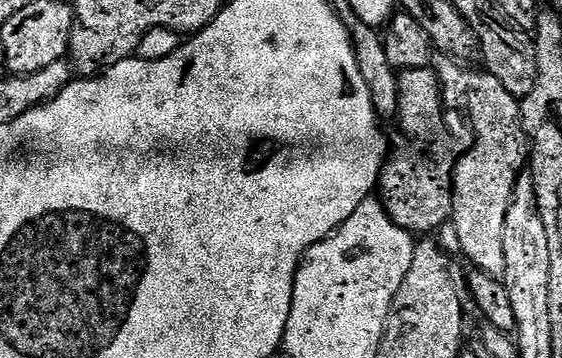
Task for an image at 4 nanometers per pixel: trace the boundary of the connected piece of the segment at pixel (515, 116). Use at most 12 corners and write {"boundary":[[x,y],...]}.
{"boundary":[[435,57],[474,143],[454,163],[452,227],[475,271],[504,275],[504,216],[528,162],[519,99]]}

